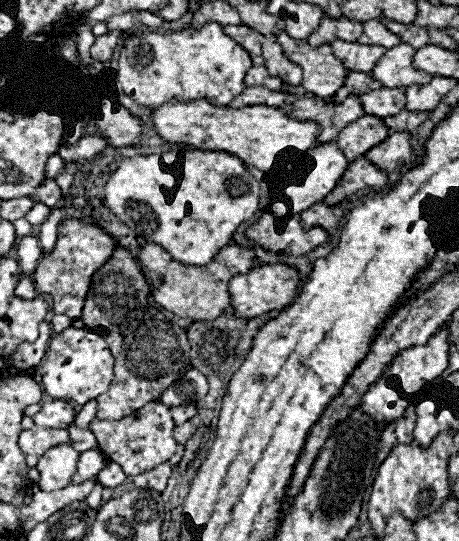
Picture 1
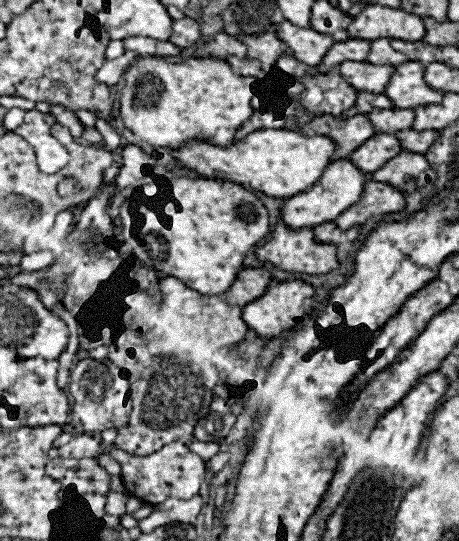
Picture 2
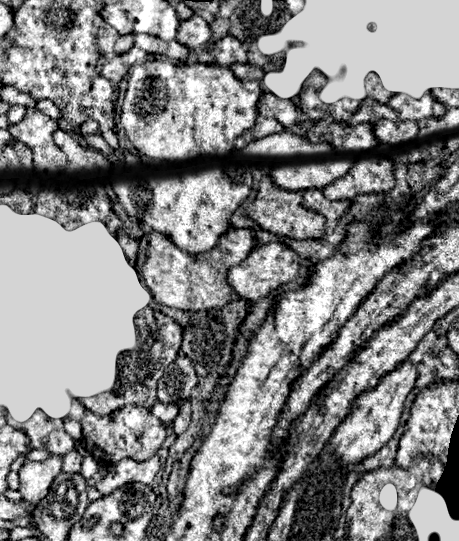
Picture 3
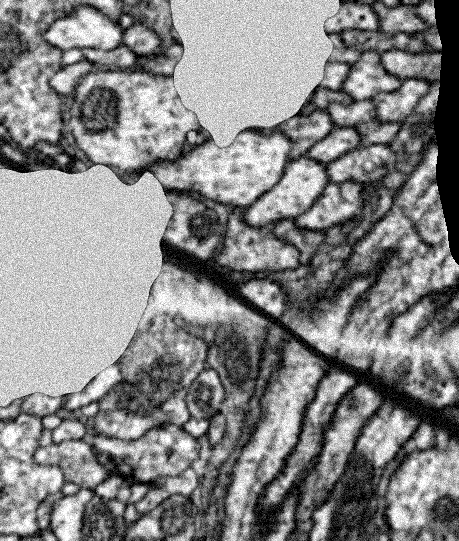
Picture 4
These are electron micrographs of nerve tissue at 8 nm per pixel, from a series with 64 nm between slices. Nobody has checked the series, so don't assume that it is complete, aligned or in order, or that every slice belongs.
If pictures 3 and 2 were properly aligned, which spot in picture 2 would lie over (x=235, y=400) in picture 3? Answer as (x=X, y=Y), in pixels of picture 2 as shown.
(x=276, y=435)

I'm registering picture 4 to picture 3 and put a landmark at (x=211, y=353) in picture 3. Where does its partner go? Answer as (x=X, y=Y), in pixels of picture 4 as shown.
(x=234, y=368)

